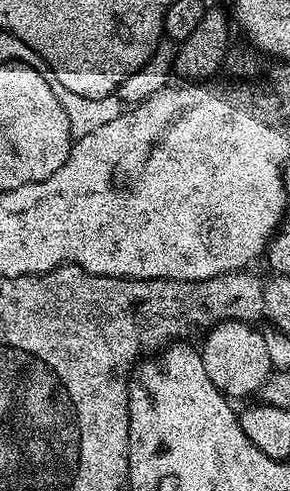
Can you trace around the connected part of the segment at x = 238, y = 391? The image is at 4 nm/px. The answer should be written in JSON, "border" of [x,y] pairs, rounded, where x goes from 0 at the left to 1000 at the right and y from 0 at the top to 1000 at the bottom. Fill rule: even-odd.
{"border":[[[766,656],[710,674],[703,688],[693,719],[707,758],[759,798],[797,815],[890,804],[941,752],[910,676],[862,656]]]}

